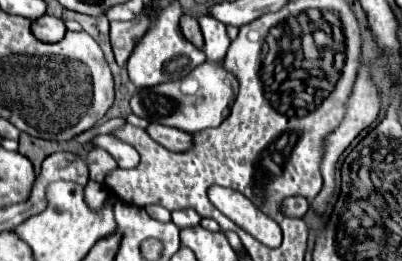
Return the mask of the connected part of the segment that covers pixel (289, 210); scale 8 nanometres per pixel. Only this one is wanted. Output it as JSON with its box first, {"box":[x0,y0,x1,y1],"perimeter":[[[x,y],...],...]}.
{"box":[283,196,309,218],"perimeter":[[[291,196],[283,202],[283,214],[287,214],[287,216],[301,218],[307,212],[307,208],[309,208],[309,202],[303,196]]]}

